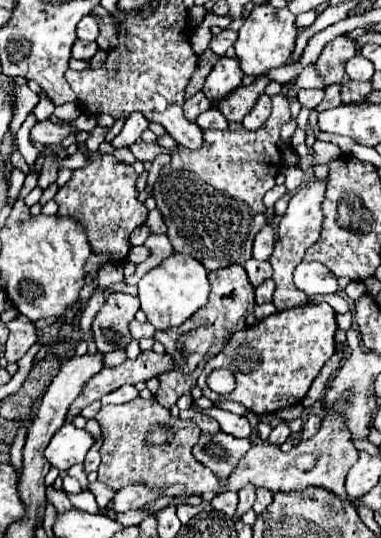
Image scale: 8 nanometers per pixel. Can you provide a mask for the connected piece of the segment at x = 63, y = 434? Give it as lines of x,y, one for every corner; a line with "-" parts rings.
65,423
47,445
45,457
53,467
65,471
85,461
85,455
93,447
93,441
95,439
87,429
77,429
73,423

